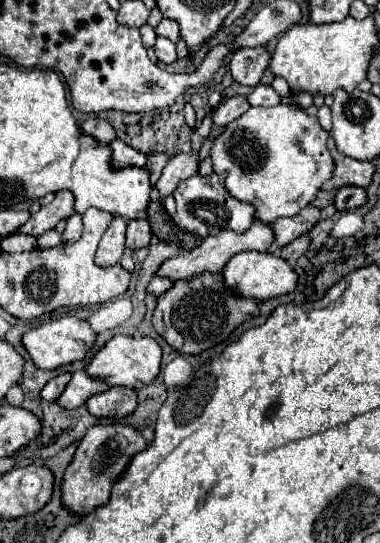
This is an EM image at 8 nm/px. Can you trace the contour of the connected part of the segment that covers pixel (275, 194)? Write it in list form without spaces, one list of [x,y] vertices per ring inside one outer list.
[[[290,105],[276,107],[250,107],[242,117],[238,117],[226,131],[214,141],[210,157],[216,173],[228,173],[226,189],[238,201],[252,203],[256,207],[256,217],[264,223],[274,223],[280,217],[292,217],[300,213],[312,199],[326,179],[330,179],[334,161],[326,147],[328,133],[320,127],[316,117],[308,117],[304,109],[294,109]]]

